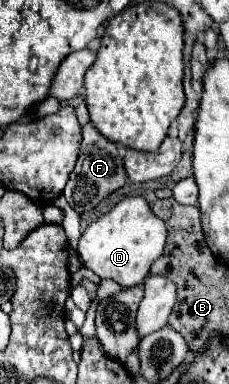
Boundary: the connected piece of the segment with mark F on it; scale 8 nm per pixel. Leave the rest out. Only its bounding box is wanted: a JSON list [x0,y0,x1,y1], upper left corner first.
[62,124,128,214]

